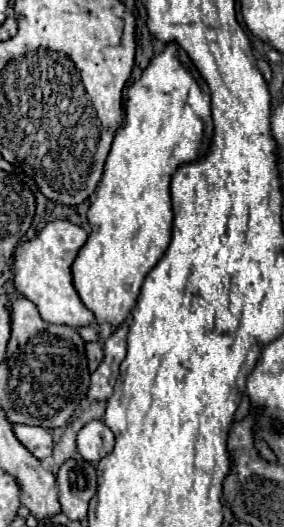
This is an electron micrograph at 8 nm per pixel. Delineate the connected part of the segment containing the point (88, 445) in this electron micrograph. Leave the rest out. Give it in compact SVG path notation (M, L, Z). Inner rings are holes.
M90 422L86 424L78 436L76 436L76 448L80 456L92 464L100 462L104 456L108 456L114 448L114 434L104 422Z

